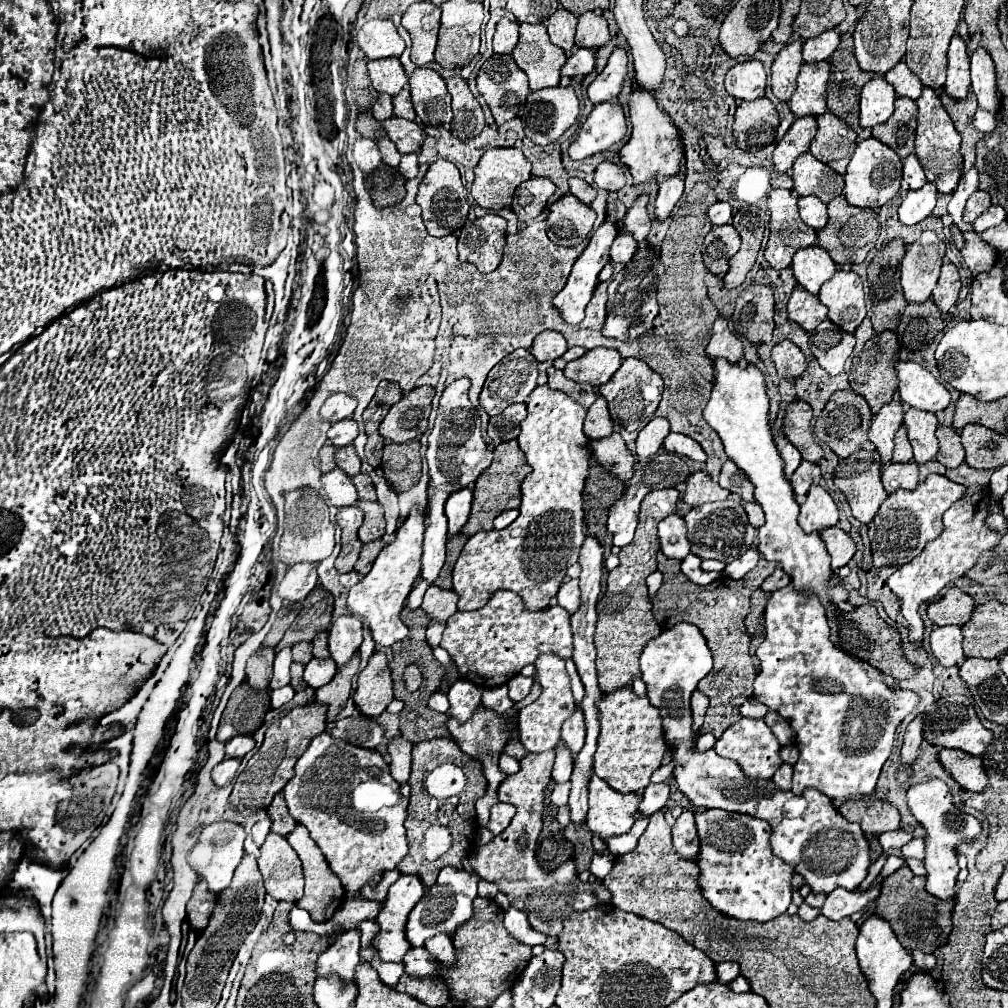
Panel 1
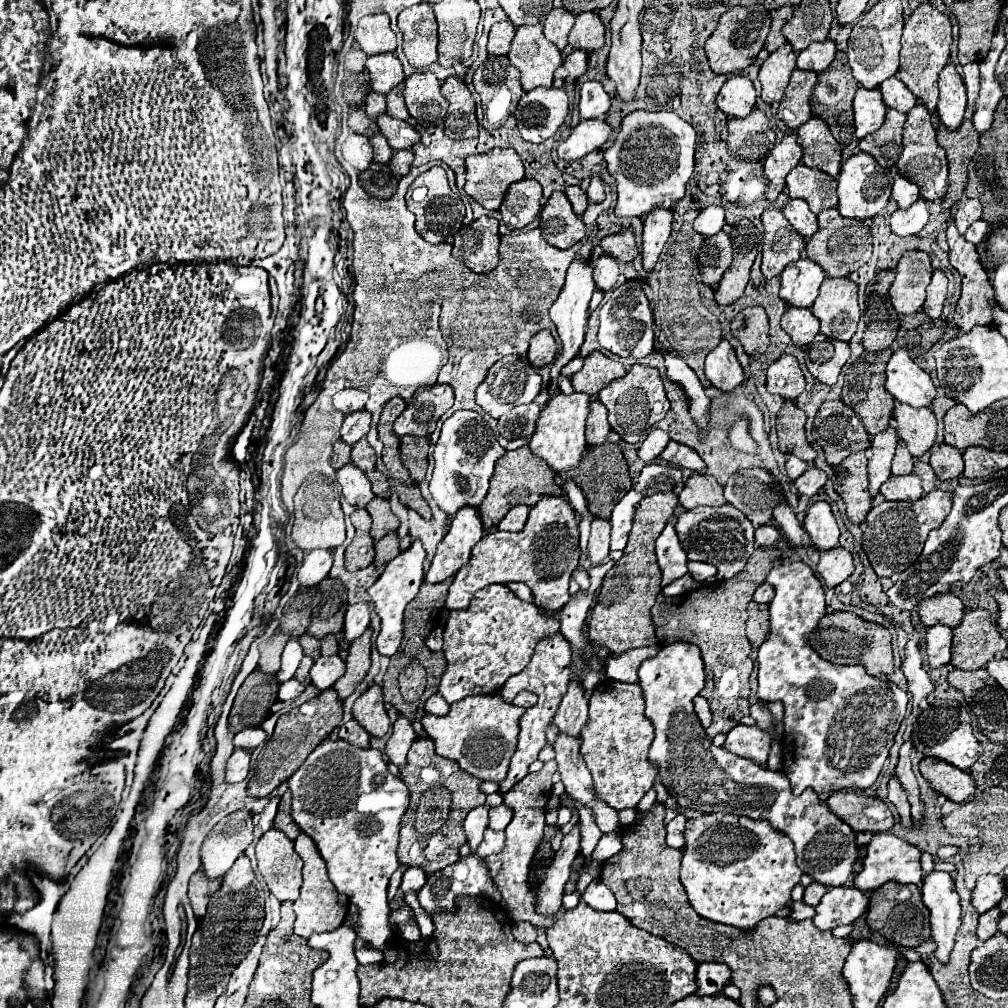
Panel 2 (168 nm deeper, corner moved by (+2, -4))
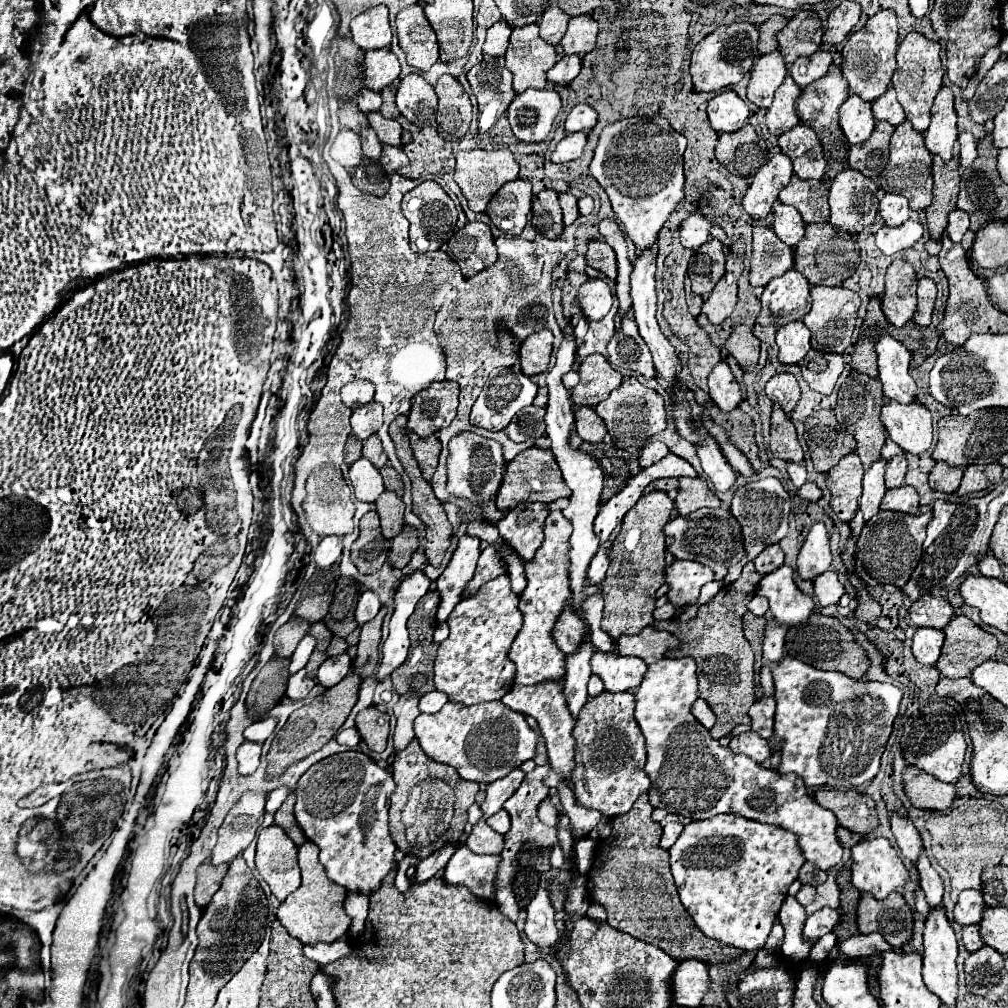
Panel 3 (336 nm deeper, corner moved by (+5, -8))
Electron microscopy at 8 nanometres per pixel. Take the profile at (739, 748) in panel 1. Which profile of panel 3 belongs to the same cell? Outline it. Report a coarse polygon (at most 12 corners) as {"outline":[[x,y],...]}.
{"outline":[[749,730],[731,738],[729,748],[757,764],[771,756],[767,740]]}

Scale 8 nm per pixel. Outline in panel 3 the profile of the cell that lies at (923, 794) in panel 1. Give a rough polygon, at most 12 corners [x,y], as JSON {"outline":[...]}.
{"outline":[[943,906],[923,930],[923,982],[953,1006],[957,938]]}

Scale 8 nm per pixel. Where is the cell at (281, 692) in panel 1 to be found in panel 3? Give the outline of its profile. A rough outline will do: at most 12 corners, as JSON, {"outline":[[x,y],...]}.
{"outline":[[305,670],[289,678],[285,696],[303,700],[315,682]]}

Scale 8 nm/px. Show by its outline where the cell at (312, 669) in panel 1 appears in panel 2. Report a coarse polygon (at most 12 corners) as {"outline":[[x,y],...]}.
{"outline":[[336,654],[320,656],[310,670],[312,684],[332,688],[346,672],[346,662]]}

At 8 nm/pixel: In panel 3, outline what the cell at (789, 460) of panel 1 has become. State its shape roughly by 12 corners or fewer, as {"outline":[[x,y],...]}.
{"outline":[[789,464],[789,478],[797,488],[807,482],[805,464]]}

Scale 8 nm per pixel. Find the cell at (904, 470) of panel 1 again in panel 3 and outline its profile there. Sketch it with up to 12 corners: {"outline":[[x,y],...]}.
{"outline":[[913,486],[889,488],[881,510],[919,514]]}

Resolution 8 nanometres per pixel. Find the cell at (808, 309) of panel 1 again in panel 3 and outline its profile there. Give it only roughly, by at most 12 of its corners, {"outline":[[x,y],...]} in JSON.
{"outline":[[801,320],[777,328],[779,360],[799,364],[811,348]]}

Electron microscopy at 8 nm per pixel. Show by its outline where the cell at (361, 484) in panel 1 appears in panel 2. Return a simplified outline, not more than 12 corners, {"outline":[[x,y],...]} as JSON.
{"outline":[[372,470],[368,478],[376,496],[390,498],[390,482]]}

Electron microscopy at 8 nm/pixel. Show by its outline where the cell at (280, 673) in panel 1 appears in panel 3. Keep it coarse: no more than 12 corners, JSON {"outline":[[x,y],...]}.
{"outline":[[305,636],[289,664],[289,674],[299,672],[311,652],[315,650],[315,638]]}

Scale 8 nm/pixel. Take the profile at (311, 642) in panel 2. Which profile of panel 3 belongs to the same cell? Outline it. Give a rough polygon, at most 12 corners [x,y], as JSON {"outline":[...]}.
{"outline":[[315,622],[309,634],[317,638],[317,650],[325,652],[331,636],[323,622]]}

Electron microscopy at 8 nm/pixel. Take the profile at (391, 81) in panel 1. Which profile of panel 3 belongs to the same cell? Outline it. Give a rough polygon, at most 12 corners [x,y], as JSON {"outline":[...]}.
{"outline":[[389,48],[365,54],[365,86],[381,92],[399,78]]}

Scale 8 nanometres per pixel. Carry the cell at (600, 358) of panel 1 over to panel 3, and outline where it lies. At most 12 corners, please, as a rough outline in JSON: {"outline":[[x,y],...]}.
{"outline":[[601,354],[579,366],[571,390],[579,406],[597,406],[623,382]]}

